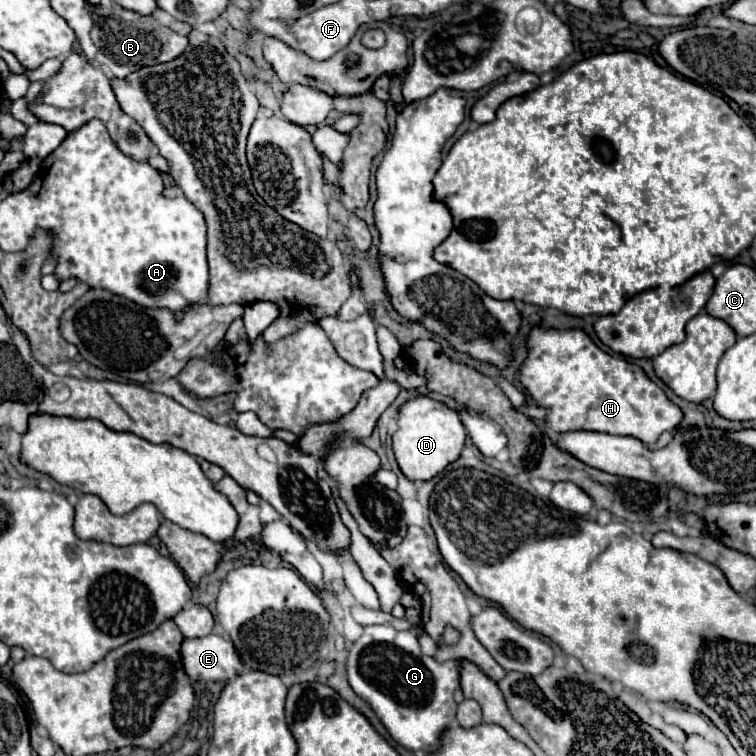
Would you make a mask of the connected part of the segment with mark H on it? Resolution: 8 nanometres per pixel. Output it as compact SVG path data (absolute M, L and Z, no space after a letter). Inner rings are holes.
M534 326L526 340L526 358L520 366L520 384L524 392L534 398L536 406L546 410L546 428L550 428L556 434L568 430L594 430L606 434L632 436L642 440L646 446L654 446L662 432L674 432L684 418L682 410L668 400L664 390L658 384L654 384L638 364L606 354L592 342L592 338L586 332L578 328L556 330Z

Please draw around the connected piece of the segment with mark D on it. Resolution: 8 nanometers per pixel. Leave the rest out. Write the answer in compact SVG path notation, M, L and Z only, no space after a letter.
M416 394L400 406L396 426L398 428L392 434L394 456L400 470L410 480L432 480L450 462L454 462L464 448L466 432L458 412L426 394Z

